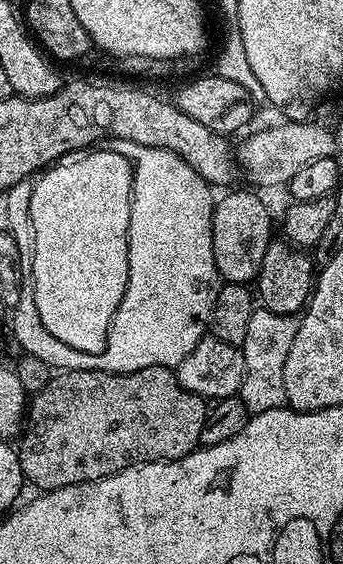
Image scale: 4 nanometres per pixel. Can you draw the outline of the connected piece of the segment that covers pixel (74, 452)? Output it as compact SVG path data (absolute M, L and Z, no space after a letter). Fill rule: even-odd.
M156 365L155 367L143 367L139 371L131 371L130 373L108 373L102 369L66 369L64 371L58 372L56 375L53 375L47 385L43 387L38 393L32 394L31 400L27 405L27 420L23 425L23 432L20 434L19 442L16 446L17 458L21 464L21 474L24 475L26 482L31 486L38 485L38 490L48 491L50 489L62 489L68 485L78 485L79 483L87 483L88 481L98 481L104 477L110 477L115 475L119 471L123 471L127 467L132 465L142 465L143 463L151 463L152 461L174 461L180 457L186 457L188 453L192 453L194 449L198 448L201 445L201 432L203 431L203 423L205 422L205 414L207 412L207 401L206 398L200 397L199 394L192 394L191 391L184 390L180 386L179 379L177 378L176 372L168 365Z

